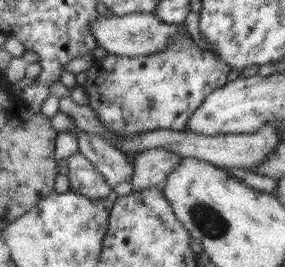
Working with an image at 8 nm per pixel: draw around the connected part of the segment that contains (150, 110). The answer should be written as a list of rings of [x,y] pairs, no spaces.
[[[185,30],[174,37],[160,52],[127,57],[108,54],[98,60],[87,70],[87,79],[81,85],[88,95],[88,106],[97,114],[107,130],[119,136],[133,136],[133,134],[155,129],[169,129],[183,132],[187,129],[189,117],[201,105],[201,102],[214,89],[226,85],[227,75],[233,70],[224,61],[218,59],[212,51],[203,50],[195,46]]]

